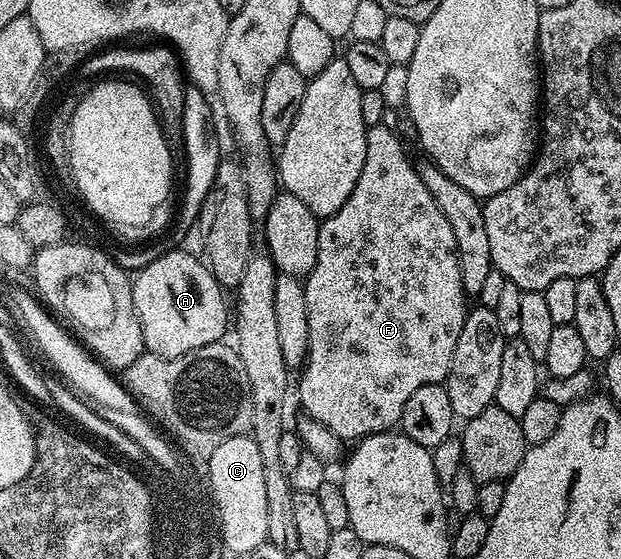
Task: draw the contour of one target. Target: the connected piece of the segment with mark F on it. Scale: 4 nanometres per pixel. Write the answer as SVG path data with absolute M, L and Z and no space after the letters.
M384 123L368 126L366 163L362 163L362 175L358 175L358 183L354 183L354 191L350 191L350 199L346 199L346 203L342 203L342 207L338 207L334 215L320 221L318 263L314 263L314 271L310 271L304 281L306 323L310 325L310 337L306 364L302 369L304 374L300 377L300 405L307 416L328 427L344 443L348 441L355 443L361 437L395 430L399 426L406 399L410 399L410 395L414 395L418 387L447 382L450 363L454 359L454 347L458 347L458 335L462 335L462 323L466 312L466 298L458 267L454 231L450 231L450 223L446 223L446 215L438 211L438 203L434 203L434 195L426 191L426 183L422 183L419 168L414 161L412 165L411 159L404 154L399 139L386 126L387 124Z

